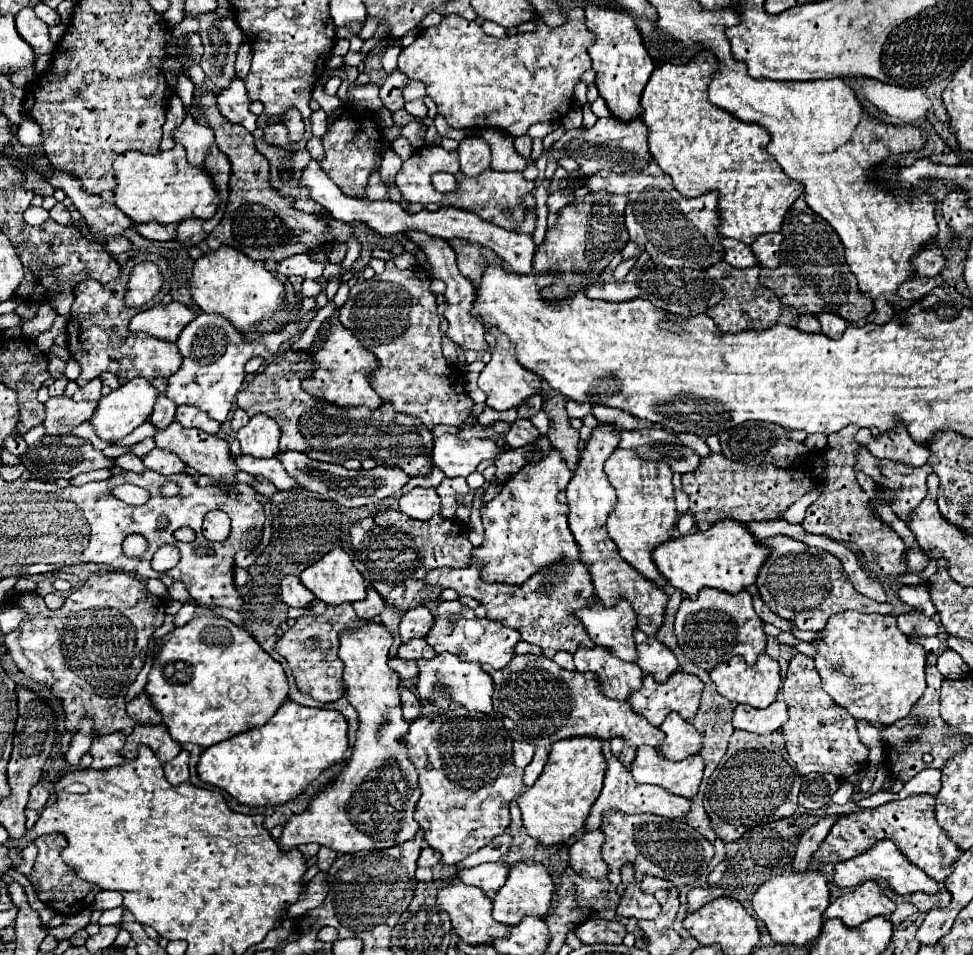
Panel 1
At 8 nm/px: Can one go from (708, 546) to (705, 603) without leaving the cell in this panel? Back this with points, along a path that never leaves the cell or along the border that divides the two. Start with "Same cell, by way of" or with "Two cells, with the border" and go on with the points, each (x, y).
Two cells, with the border (685, 598), (696, 599), (699, 596), (700, 590), (706, 588), (722, 590), (722, 592), (727, 592), (728, 594), (738, 594), (738, 592), (746, 590)

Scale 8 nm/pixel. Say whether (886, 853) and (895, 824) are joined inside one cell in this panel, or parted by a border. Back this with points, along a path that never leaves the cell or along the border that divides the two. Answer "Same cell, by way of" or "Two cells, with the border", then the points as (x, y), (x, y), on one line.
Two cells, with the border (867, 850), (872, 848), (876, 842), (891, 840), (894, 842), (895, 847), (902, 851), (902, 854), (906, 855), (906, 858)

